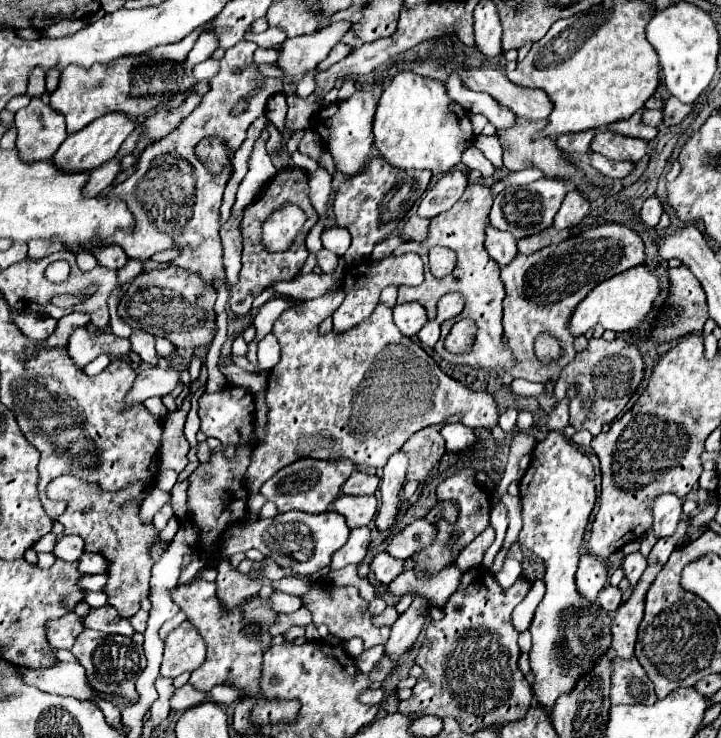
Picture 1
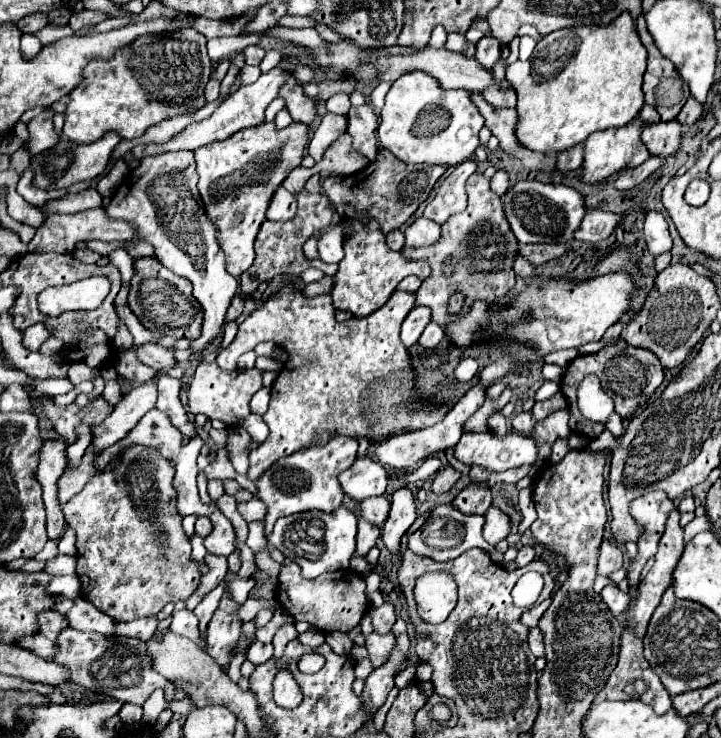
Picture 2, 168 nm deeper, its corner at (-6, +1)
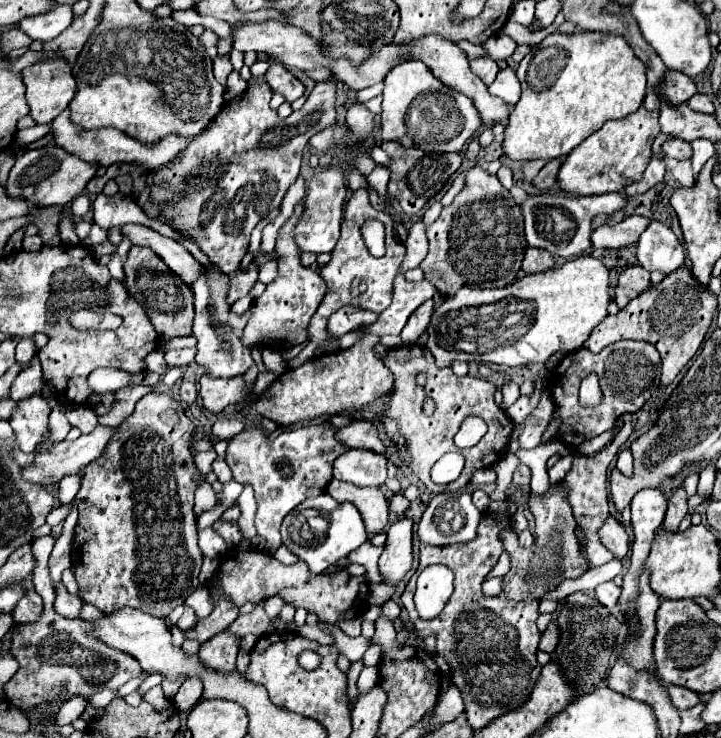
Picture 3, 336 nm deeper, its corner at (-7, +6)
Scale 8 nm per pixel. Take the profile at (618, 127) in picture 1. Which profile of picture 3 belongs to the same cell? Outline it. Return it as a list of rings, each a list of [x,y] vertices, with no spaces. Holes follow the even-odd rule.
[[[673,137],[671,141],[663,143],[663,153],[667,157],[673,157],[673,159],[689,159],[691,157],[691,147],[689,147],[687,141]]]

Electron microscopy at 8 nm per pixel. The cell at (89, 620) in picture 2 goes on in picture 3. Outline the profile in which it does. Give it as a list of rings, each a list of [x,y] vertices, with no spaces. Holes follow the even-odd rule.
[[[59,583],[57,589],[55,589],[57,597],[55,597],[55,603],[53,603],[53,609],[63,615],[63,617],[69,617],[69,619],[75,619],[79,617],[79,611],[81,611],[81,599],[77,595],[69,595],[67,589]]]

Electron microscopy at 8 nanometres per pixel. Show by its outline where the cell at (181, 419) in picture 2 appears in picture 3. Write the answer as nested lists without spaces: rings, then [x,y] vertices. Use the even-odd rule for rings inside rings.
[[[203,475],[195,477],[195,481],[199,483],[199,487],[197,487],[197,493],[195,493],[195,507],[193,507],[193,511],[195,511],[195,515],[199,517],[201,513],[205,513],[205,511],[209,511],[211,507],[215,507],[217,495],[215,495],[215,491],[211,489],[211,485],[205,481]]]

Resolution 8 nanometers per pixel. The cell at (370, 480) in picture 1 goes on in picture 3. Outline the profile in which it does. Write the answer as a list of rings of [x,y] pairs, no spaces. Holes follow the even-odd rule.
[[[347,449],[333,463],[333,477],[357,487],[381,487],[387,479],[387,459],[367,449]]]

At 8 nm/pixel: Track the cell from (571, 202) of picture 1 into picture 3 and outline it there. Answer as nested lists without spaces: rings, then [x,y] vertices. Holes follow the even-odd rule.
[[[627,217],[617,225],[603,225],[593,231],[593,247],[595,249],[623,249],[631,243],[637,243],[641,233],[649,227],[651,219],[647,217]]]

